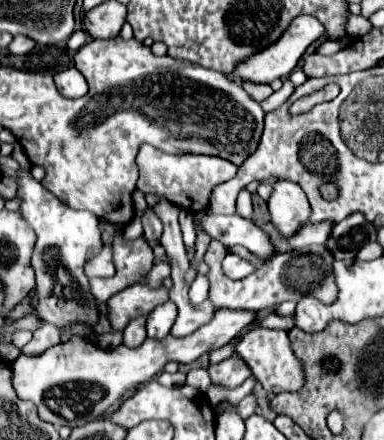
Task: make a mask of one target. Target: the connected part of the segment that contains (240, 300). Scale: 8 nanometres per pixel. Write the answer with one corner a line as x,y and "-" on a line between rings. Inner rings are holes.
211,240
207,246
207,252
203,260
209,264
209,300
219,308
249,308
249,310
271,310
279,306
281,302
293,300
299,302
303,296
315,296
317,300
325,304
333,304
329,300
329,268
333,268
333,254
329,254
327,246
305,246
295,248
285,254
279,254
267,262
263,262
253,274
241,280
231,280
223,274
221,260
225,256
225,248
221,242
-
303,276
305,276
305,294
303,294

